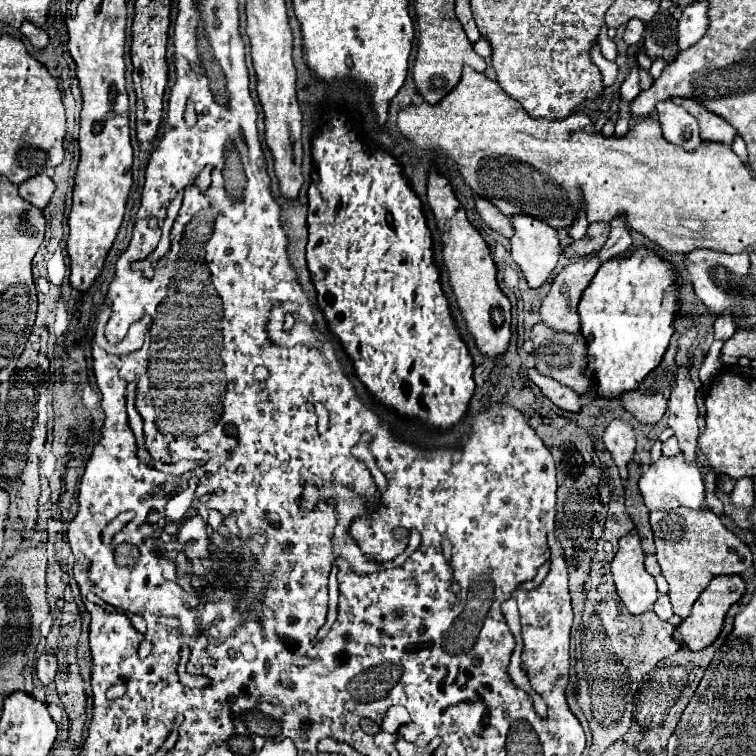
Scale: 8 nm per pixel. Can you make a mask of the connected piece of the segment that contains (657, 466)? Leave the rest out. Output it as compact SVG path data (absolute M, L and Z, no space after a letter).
M660 456L640 478L640 492L648 510L674 510L678 506L700 508L704 506L704 482L696 464L684 462L684 456Z

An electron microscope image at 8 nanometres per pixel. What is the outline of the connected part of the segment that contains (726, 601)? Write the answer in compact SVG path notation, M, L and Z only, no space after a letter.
M720 576L720 578L714 578L710 584L708 584L708 590L704 590L704 594L700 594L700 598L694 602L692 606L692 612L688 618L684 618L676 628L674 628L674 634L672 638L676 642L680 642L682 648L690 650L690 652L698 652L702 648L706 648L708 644L712 644L716 640L716 636L720 634L722 630L722 624L724 624L724 616L728 612L728 608L740 600L740 596L744 594L744 582L740 576Z

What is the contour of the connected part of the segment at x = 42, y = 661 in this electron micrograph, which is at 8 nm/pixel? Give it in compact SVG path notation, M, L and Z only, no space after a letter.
M42 654L42 656L38 658L36 676L38 676L38 680L40 680L44 686L54 682L54 676L56 676L56 658L54 658L52 654Z

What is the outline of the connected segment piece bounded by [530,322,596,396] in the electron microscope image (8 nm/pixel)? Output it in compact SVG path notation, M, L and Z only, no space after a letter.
M540 322L532 328L530 340L534 344L536 370L542 376L554 378L564 386L570 386L580 396L592 396L594 394L596 386L592 384L592 380L588 376L582 374L582 370L586 366L586 342L584 342L582 334L558 334L558 332L552 332L544 322Z

